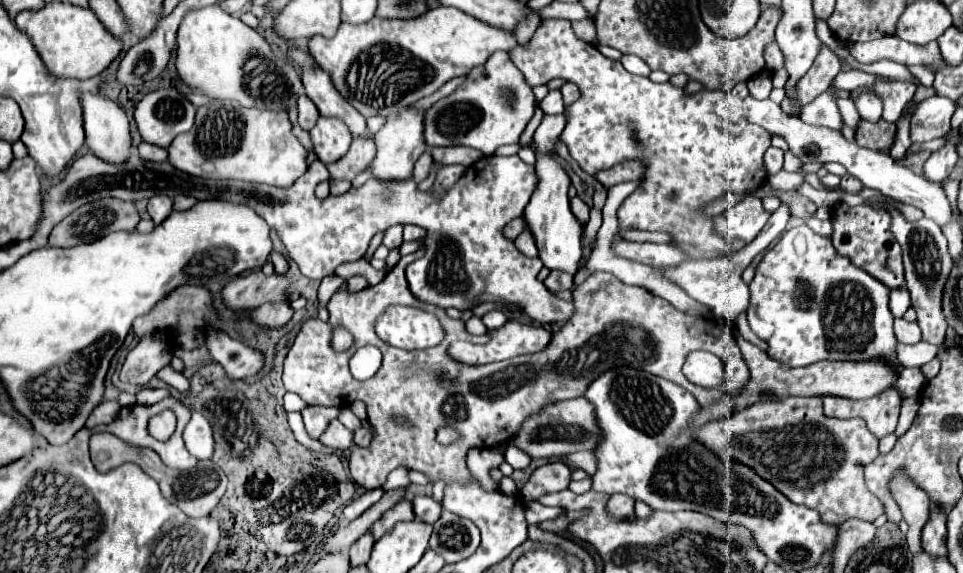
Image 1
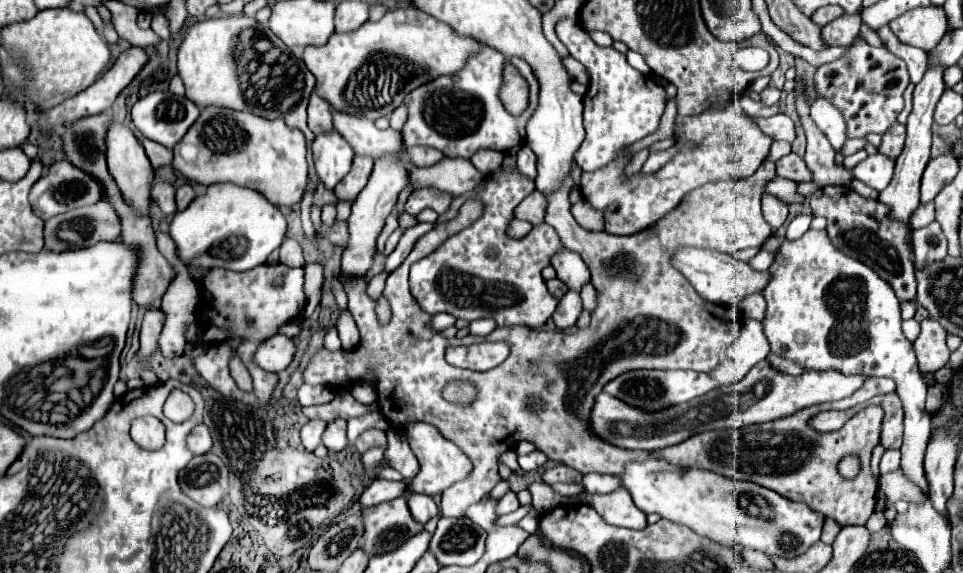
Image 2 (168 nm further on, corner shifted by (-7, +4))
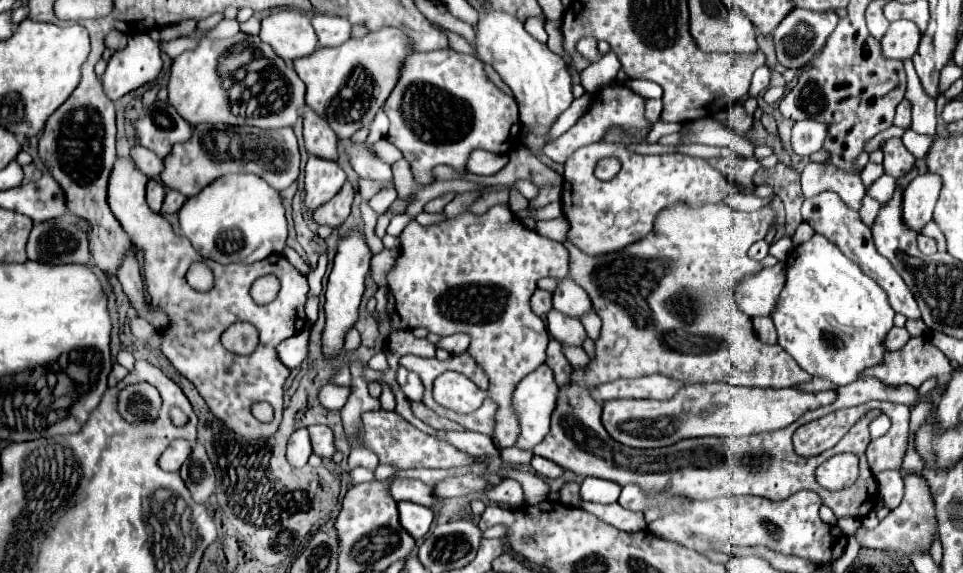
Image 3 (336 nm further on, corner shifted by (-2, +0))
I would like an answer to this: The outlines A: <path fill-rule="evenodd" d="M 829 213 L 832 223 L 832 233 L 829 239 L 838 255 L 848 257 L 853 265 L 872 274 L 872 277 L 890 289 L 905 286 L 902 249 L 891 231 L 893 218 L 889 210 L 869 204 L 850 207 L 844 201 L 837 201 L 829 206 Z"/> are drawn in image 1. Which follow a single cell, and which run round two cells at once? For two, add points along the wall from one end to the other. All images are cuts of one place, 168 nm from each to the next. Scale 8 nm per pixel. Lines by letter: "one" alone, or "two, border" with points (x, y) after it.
A: one

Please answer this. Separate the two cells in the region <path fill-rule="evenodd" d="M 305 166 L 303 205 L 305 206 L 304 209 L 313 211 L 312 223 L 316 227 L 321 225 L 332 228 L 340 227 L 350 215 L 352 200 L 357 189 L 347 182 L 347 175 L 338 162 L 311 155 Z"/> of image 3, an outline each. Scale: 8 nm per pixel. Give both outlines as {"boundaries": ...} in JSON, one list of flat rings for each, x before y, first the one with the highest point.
{"boundaries":[[[311,155,306,163,304,173,304,209,316,211,343,187,347,175,338,162]],[[344,182,340,191,328,203,319,206,313,212,314,217,312,223,316,227,321,225,327,225,332,228,340,227,350,215,355,193,357,193,357,189,354,188,354,185,351,185,349,182]]]}

